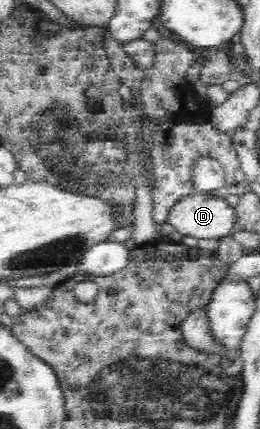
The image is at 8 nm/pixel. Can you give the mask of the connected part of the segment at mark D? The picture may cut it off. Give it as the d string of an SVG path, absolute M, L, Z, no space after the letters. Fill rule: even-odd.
M195 191L186 197L182 197L174 205L174 209L168 215L168 223L184 236L217 240L228 237L228 235L232 236L241 226L237 211L226 202L225 197L211 193L208 195L200 194Z

